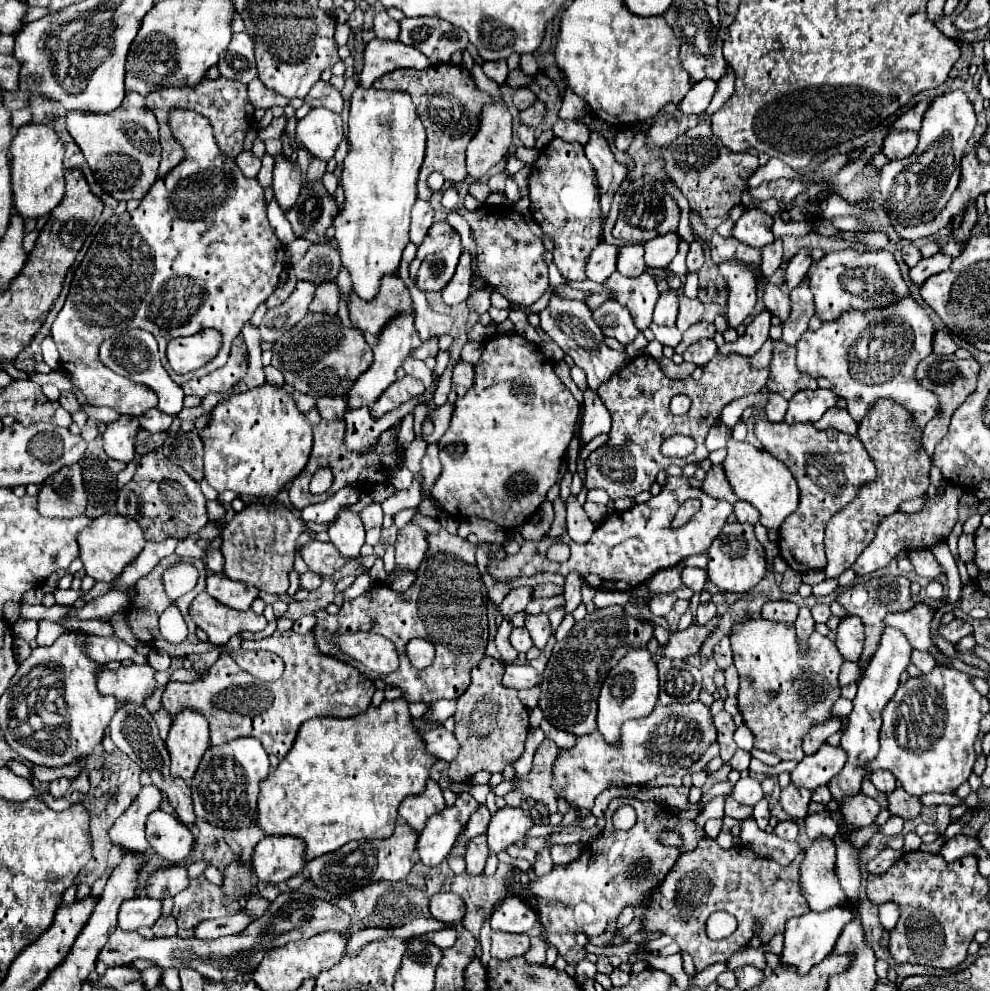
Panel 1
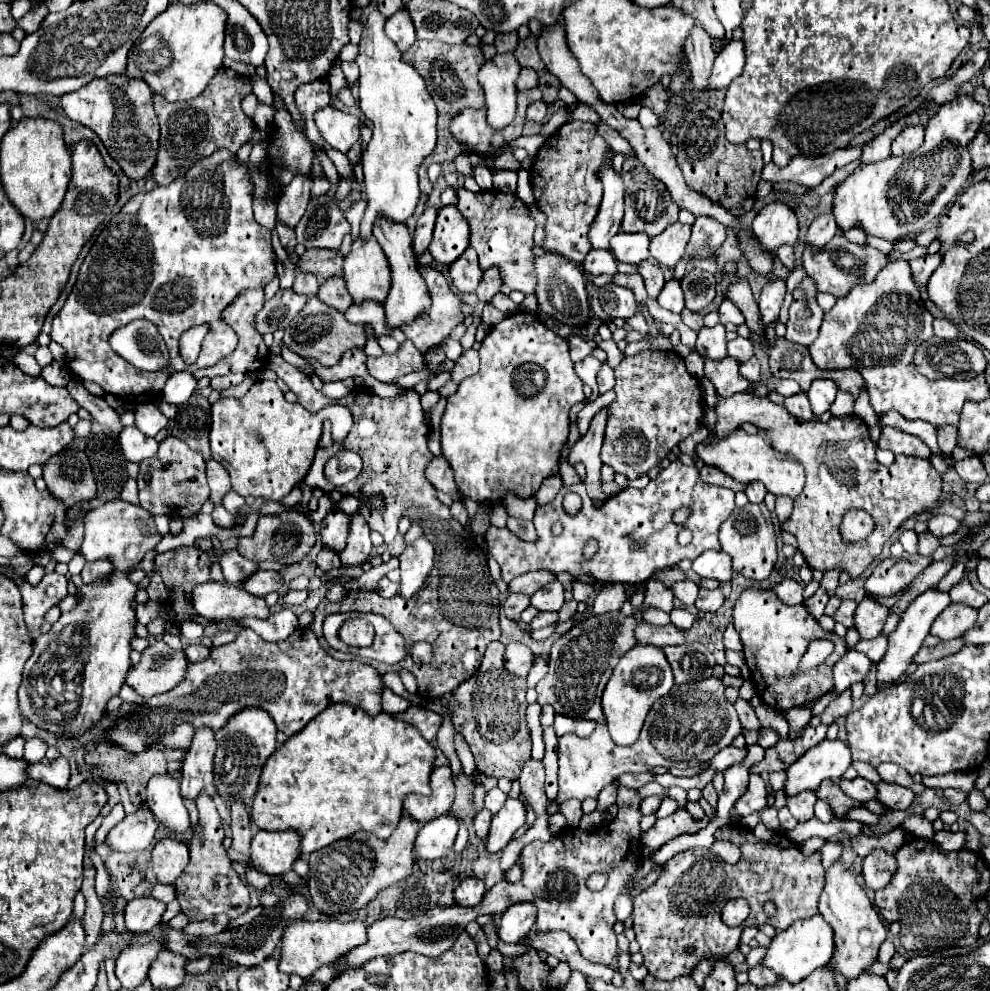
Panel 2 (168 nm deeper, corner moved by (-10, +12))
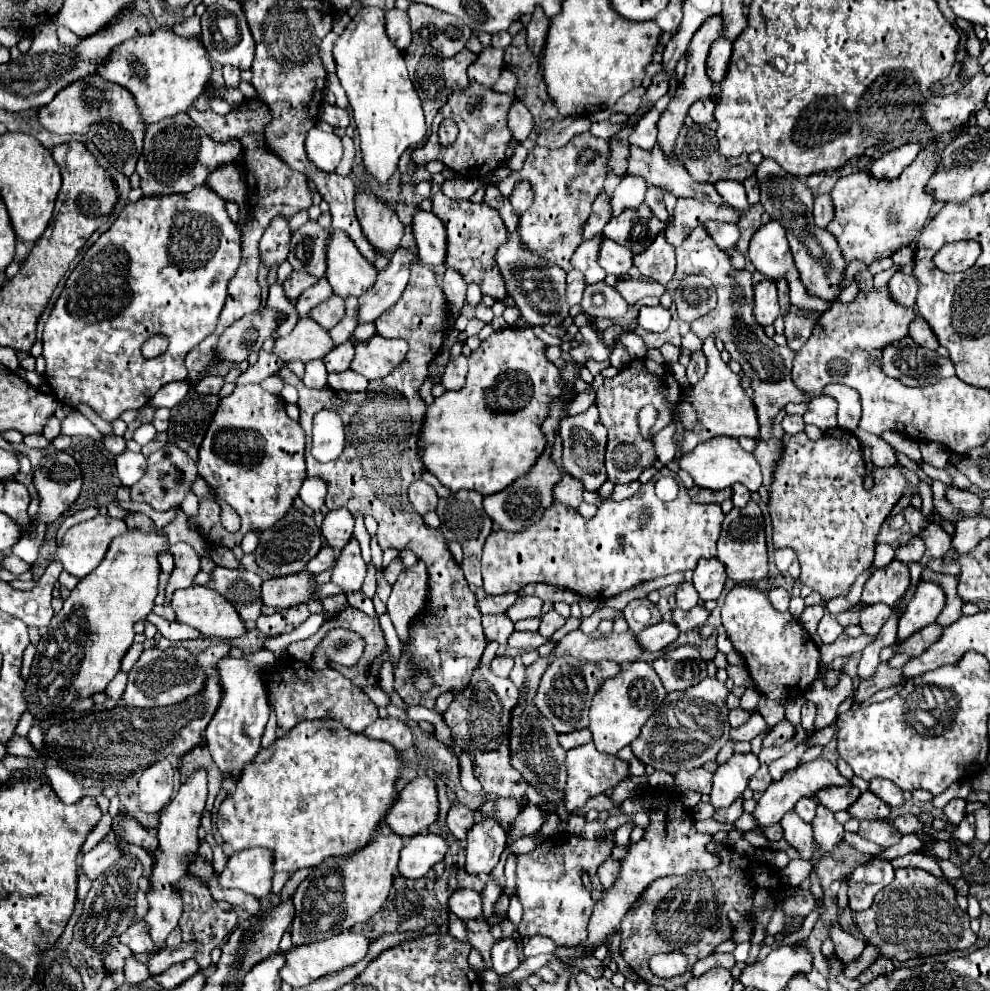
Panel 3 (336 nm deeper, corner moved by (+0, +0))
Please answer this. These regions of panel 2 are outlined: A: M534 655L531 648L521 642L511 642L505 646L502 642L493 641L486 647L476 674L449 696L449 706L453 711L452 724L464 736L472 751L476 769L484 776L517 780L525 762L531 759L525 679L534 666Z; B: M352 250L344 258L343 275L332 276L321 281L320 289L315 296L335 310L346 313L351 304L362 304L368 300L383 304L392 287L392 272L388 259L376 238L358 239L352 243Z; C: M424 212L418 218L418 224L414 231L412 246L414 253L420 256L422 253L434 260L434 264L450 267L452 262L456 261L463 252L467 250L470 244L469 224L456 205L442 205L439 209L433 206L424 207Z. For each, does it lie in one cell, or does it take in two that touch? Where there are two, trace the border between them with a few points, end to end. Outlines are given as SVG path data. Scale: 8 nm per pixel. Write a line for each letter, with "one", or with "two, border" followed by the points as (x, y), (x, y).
A: two, border (506, 646), (503, 653), (503, 664), (516, 676), (524, 679)
B: two, border (343, 275), (345, 286), (353, 302)
C: two, border (438, 209), (431, 240), (426, 248), (427, 251)

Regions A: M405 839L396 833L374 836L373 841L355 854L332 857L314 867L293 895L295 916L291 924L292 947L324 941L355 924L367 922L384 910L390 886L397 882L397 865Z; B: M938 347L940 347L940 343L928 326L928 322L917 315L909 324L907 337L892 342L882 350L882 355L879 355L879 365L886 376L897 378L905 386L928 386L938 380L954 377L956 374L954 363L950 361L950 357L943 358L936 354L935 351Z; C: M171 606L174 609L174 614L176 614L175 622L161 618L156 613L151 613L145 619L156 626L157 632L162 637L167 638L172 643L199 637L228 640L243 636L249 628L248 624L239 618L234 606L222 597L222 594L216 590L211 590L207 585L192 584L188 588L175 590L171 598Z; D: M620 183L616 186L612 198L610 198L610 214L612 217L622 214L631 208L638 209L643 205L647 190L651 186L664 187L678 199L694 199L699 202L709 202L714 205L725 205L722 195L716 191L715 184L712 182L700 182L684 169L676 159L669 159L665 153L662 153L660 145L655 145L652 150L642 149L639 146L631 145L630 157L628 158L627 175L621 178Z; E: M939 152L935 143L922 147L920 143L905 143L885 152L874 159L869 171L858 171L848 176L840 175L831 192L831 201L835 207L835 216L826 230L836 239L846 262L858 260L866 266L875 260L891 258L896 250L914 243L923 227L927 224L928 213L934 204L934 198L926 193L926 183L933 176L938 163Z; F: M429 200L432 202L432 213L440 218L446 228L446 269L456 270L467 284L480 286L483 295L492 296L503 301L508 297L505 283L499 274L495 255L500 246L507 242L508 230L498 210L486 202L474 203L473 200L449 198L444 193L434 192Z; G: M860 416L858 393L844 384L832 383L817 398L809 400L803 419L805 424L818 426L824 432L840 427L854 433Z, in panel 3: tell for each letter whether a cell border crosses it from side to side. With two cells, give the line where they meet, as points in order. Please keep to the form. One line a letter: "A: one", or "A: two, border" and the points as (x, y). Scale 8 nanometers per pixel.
A: one
B: two, border (908, 334), (919, 345), (934, 351)
C: two, border (176, 621), (191, 625), (201, 636)
D: two, border (627, 174), (641, 175), (651, 185)
E: two, border (922, 147), (918, 155), (896, 177), (889, 180), (877, 179), (869, 171)
F: one
G: two, border (823, 393), (830, 395), (837, 402), (836, 421), (838, 426)

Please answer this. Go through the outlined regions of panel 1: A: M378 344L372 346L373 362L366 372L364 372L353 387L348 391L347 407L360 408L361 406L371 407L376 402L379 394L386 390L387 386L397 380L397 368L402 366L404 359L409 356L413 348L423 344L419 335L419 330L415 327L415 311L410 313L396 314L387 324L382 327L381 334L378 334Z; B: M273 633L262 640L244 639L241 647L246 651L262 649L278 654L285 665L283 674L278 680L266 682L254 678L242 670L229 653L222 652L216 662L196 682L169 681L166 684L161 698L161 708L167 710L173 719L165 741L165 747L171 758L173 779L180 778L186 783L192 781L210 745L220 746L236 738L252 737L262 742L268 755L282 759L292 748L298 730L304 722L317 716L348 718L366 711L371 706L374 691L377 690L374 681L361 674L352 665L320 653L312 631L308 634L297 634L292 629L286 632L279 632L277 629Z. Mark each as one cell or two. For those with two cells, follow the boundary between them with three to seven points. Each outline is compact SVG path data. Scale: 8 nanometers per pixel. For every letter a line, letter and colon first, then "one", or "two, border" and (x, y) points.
A: one
B: two, border (172, 718), (183, 708), (195, 709), (208, 724), (211, 744)

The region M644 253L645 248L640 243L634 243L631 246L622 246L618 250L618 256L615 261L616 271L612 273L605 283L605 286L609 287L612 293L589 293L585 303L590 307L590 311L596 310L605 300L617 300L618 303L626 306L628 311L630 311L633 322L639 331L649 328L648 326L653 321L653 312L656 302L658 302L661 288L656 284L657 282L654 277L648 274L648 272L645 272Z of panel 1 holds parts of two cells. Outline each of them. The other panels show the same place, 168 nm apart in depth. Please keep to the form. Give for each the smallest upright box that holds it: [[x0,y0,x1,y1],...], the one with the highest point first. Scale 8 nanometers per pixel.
[[615,243,646,276],[585,271,661,331]]

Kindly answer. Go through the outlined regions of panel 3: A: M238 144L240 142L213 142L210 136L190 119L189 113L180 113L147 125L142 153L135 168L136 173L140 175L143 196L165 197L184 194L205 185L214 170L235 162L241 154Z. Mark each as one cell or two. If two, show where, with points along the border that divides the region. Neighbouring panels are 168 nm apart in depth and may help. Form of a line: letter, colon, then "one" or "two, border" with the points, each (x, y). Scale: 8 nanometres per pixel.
A: one

